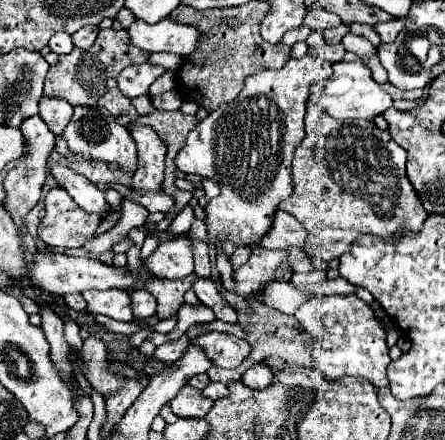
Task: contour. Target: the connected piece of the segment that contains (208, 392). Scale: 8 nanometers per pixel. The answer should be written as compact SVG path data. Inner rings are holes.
M211 380L211 382L205 386L203 394L205 394L207 398L211 398L211 400L217 400L217 398L223 398L223 396L227 394L227 386L221 384L221 382L213 382L213 380Z

